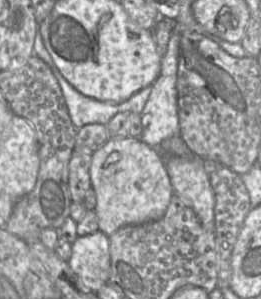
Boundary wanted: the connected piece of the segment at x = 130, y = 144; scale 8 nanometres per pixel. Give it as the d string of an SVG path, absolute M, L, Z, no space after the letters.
M131 136L110 138L92 154L90 179L96 193L94 211L99 230L107 236L125 225L162 218L174 194L163 154L158 148Z

